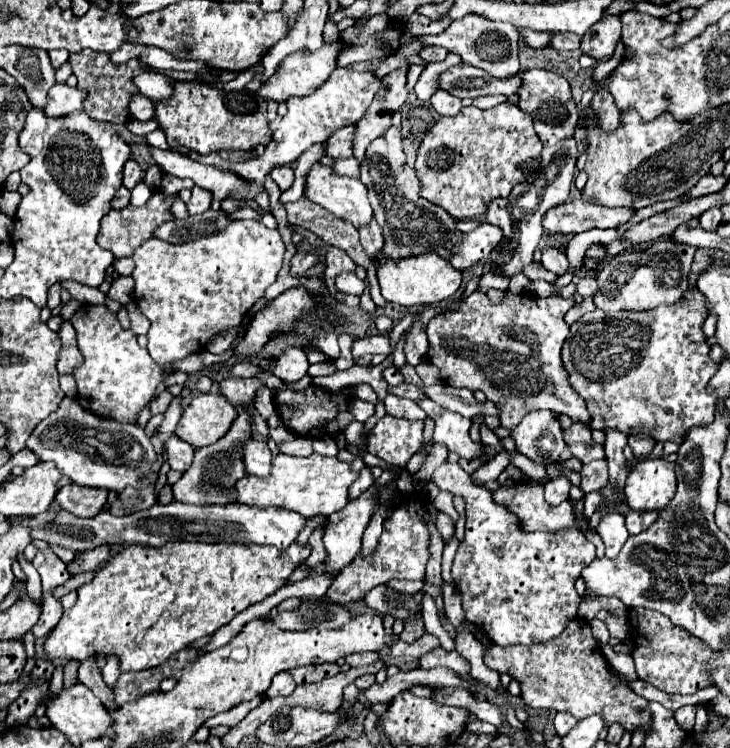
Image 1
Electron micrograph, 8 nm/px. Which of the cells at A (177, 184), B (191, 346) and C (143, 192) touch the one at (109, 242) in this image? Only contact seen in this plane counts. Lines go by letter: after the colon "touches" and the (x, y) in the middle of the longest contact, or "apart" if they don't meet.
A: touches (167, 195)
B: touches (140, 245)
C: touches (141, 205)

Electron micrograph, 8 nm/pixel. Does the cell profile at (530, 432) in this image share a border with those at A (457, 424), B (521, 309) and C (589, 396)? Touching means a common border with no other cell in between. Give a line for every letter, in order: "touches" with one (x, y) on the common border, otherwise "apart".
A: apart
B: touches (528, 413)
C: apart

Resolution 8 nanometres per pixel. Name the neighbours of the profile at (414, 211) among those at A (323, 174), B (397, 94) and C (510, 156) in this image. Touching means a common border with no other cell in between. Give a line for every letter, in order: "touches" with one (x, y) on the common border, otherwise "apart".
A: touches (367, 195)
B: touches (373, 140)
C: touches (430, 201)

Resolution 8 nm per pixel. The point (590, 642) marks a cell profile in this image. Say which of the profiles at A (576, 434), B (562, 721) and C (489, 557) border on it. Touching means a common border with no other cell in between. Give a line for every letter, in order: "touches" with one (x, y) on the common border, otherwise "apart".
A: apart
B: touches (569, 713)
C: touches (534, 644)

